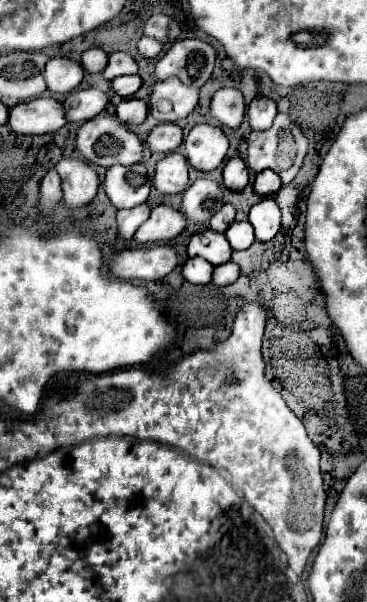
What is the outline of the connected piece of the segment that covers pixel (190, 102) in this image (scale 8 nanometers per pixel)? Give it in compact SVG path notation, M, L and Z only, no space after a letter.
M178 80L156 82L152 86L152 96L148 112L160 122L176 122L186 118L198 104L198 90L194 86L182 86Z

